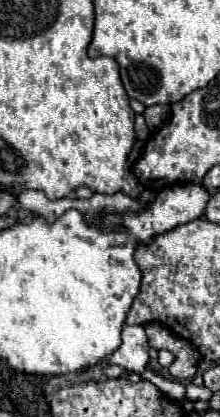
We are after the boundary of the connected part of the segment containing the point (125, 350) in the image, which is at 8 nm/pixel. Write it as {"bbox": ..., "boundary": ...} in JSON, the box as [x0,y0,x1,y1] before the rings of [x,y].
{"bbox":[107,325,185,399],"boundary":[[[125,325],[123,327],[123,343],[121,347],[107,357],[109,365],[121,365],[129,373],[137,373],[141,379],[151,381],[153,385],[159,387],[159,391],[171,399],[183,399],[185,397],[185,387],[175,381],[175,389],[167,389],[169,381],[163,377],[155,375],[153,371],[147,369],[149,363],[149,345],[147,345],[147,335],[143,327],[133,327]]]}

